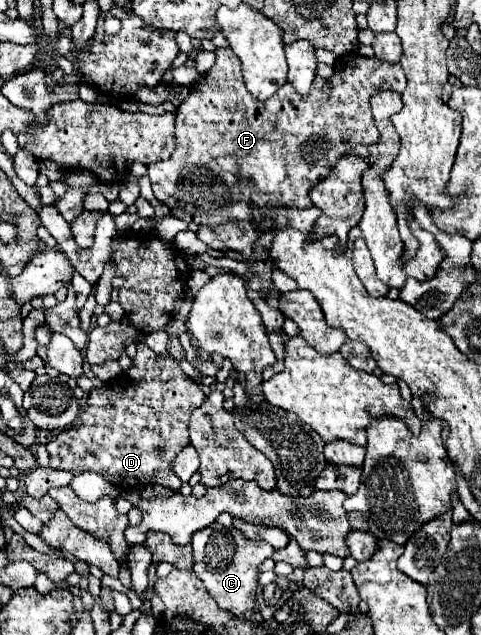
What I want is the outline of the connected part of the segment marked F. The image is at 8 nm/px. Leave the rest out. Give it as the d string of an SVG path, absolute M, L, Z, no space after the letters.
M225 47L225 49L215 49L217 51L217 61L215 65L205 73L201 75L193 85L191 85L191 91L187 95L187 99L179 105L177 113L175 113L175 139L177 139L177 147L173 151L173 155L167 159L167 161L159 161L159 163L153 163L149 165L149 179L151 179L151 187L153 187L153 193L155 197L165 203L169 207L169 211L181 219L185 219L187 223L197 223L197 225L217 225L217 223L225 223L229 219L247 219L251 221L251 209L249 209L249 203L255 203L259 207L267 207L267 205L295 205L295 207L309 207L313 205L311 199L309 199L309 191L311 187L315 187L321 179L325 179L329 175L329 171L335 167L335 163L347 155L353 147L357 145L373 145L379 141L379 131L373 123L373 117L371 117L371 107L369 107L369 99L371 95L377 91L377 89L393 89L397 93L403 93L405 89L405 75L403 75L403 69L401 65L391 65L391 63L385 63L377 57L363 57L355 51L351 53L345 53L341 57L337 57L337 67L335 67L335 73L331 77L331 93L329 97L325 97L321 93L319 87L315 87L307 97L301 97L297 95L295 87L291 83L285 83L285 87L281 87L273 97L269 97L267 101L257 101L253 99L253 95L249 95L245 83L243 83L243 77L241 77L241 61L233 55L231 47Z

